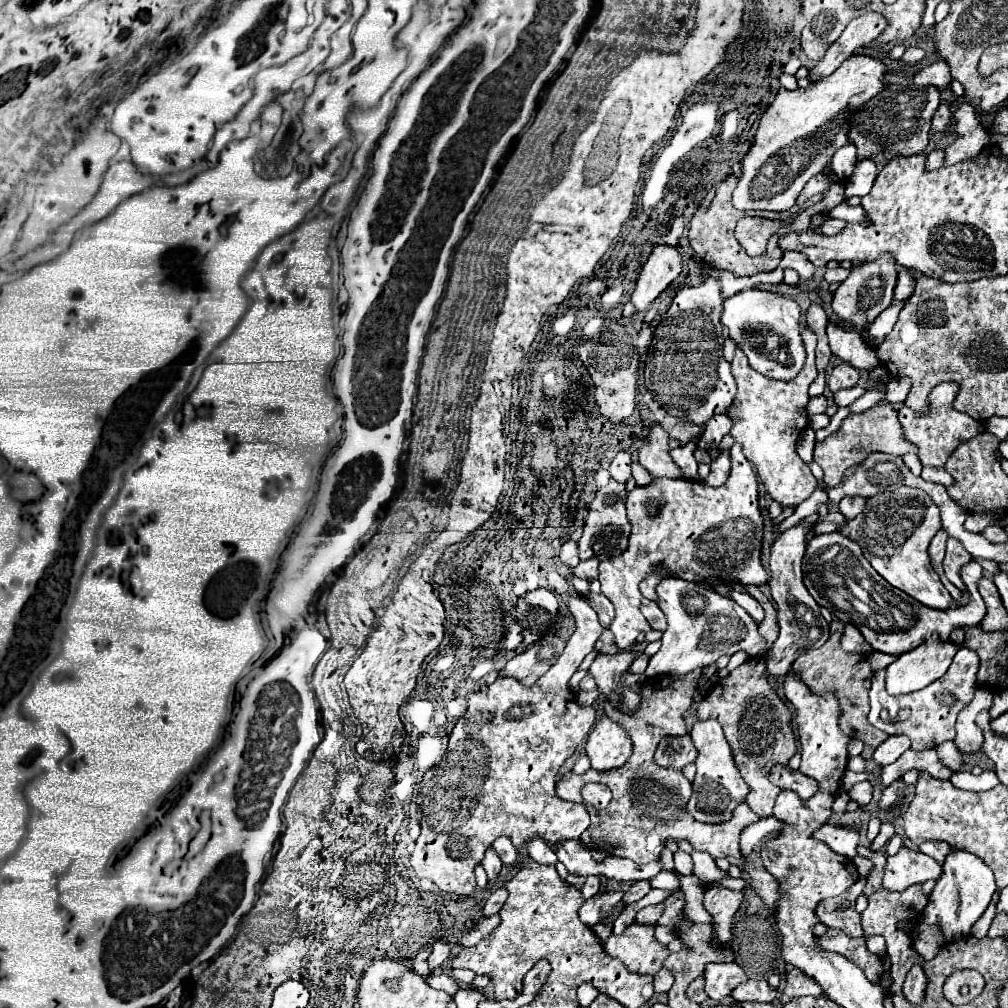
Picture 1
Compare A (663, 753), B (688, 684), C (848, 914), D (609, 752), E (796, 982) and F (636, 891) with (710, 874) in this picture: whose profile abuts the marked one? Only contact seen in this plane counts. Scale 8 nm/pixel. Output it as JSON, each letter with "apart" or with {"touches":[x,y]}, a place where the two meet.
{"A":"apart","B":{"touches":[707,851]},"C":"apart","D":"apart","E":"apart","F":"apart"}

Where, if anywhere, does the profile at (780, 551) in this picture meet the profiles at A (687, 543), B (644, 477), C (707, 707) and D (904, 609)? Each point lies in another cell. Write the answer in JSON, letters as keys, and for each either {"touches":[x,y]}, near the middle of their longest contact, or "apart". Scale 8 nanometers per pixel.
{"A":{"touches":[768,577]},"B":"apart","C":{"touches":[766,669]},"D":{"touches":[811,594]}}

